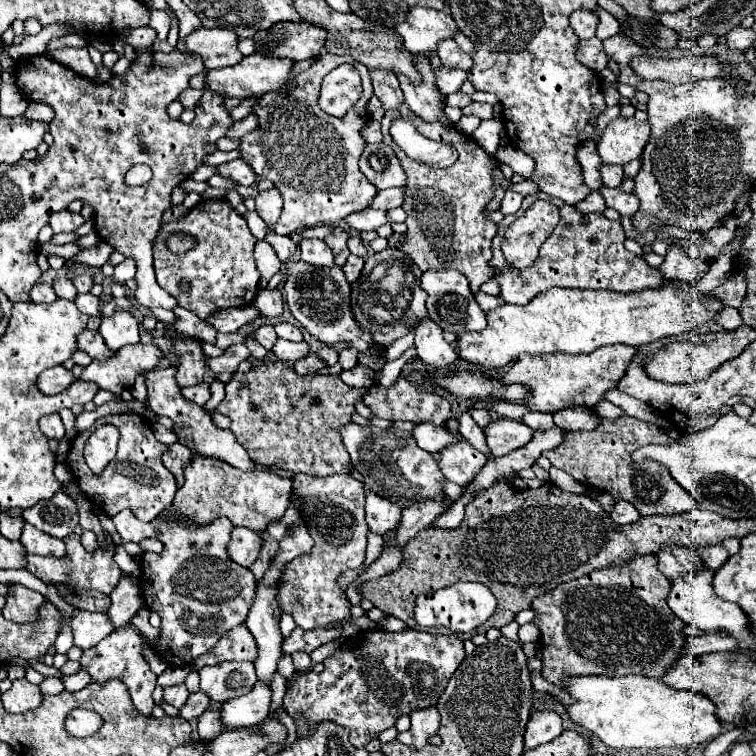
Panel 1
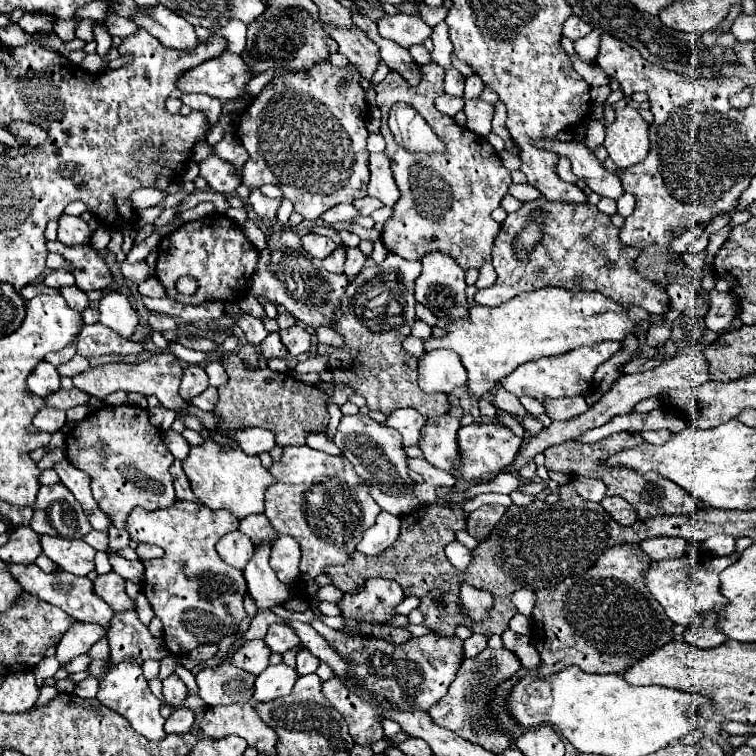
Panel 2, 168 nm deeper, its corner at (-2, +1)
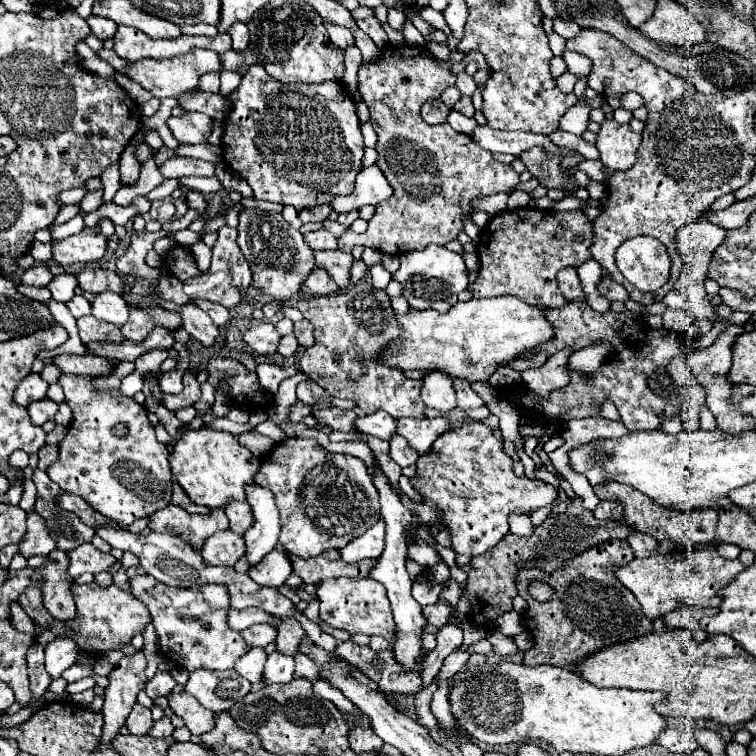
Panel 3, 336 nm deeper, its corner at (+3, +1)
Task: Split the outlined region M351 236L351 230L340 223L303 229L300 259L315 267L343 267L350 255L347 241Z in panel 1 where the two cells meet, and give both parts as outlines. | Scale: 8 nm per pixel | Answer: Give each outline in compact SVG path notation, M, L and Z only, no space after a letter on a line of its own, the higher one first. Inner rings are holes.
M337 223L330 225L317 225L309 229L303 229L302 237L318 238L324 240L333 251L335 265L343 267L350 255L347 241L352 236L351 230L345 225Z
M303 237L299 241L300 259L306 264L315 267L331 267L336 266L333 251L324 240L318 238Z

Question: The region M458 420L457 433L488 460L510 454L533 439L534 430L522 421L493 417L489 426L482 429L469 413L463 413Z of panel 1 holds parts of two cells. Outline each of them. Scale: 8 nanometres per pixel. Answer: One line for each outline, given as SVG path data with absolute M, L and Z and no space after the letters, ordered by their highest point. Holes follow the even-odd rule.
M463 413L459 421L458 432L460 437L463 437L475 450L482 452L488 460L494 460L494 456L490 453L489 445L486 445L486 437L484 429L479 428L479 425L475 423L473 417L469 413Z
M493 417L489 426L484 428L486 445L494 459L512 453L512 450L522 448L533 439L534 430L522 421Z

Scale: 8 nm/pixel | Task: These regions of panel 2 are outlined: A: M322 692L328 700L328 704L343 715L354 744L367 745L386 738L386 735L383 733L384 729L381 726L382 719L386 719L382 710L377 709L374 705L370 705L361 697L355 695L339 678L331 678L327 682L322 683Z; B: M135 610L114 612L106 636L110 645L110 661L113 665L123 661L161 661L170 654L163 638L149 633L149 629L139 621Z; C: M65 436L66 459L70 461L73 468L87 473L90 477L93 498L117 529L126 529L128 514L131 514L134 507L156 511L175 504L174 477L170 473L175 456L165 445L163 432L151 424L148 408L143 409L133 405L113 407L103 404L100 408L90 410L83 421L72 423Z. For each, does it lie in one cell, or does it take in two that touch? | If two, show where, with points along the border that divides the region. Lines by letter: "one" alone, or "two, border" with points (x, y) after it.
A: one
B: one
C: one

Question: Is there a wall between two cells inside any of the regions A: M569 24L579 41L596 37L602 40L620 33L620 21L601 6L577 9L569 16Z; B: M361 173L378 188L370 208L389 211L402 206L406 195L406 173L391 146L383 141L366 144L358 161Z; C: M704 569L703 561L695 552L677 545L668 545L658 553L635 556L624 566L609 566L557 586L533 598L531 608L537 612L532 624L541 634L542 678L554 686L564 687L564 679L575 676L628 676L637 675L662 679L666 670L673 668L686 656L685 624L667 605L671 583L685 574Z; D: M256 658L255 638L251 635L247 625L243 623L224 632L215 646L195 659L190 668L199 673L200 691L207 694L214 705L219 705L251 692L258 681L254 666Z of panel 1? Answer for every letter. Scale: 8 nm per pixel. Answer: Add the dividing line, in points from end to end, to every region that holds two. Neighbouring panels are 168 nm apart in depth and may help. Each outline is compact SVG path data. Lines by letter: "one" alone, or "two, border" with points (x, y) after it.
A: two, border (593, 8), (598, 17), (598, 23), (595, 28), (596, 36)
B: two, border (405, 187), (392, 186), (378, 191)
C: two, border (656, 555), (658, 569), (671, 581)
D: two, border (253, 663), (246, 660), (224, 660), (213, 665), (204, 665), (198, 671)

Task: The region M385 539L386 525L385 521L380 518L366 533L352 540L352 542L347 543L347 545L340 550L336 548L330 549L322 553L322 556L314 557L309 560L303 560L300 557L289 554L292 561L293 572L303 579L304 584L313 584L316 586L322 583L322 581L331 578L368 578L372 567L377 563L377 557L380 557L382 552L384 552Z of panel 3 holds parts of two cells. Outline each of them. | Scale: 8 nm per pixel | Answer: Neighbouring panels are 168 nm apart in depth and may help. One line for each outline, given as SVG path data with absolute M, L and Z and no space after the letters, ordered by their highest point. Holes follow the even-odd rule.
M380 518L366 533L347 543L339 551L342 559L350 564L363 560L377 560L377 557L380 557L382 552L384 552L385 539L386 525L385 521Z
M336 548L309 560L303 560L291 554L289 554L289 557L292 561L294 574L300 576L304 584L316 586L331 578L368 578L372 567L377 563L375 559L358 561L358 563L352 564L346 563L342 559L340 551Z

